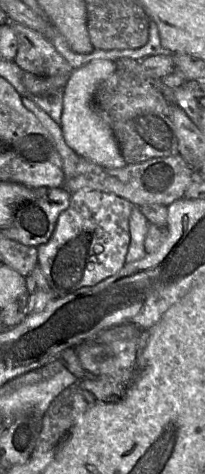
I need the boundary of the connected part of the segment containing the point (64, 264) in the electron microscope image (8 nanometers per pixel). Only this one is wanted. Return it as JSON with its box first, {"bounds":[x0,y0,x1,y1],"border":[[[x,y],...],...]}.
{"bounds":[37,190,133,297],"border":[[[79,190],[71,195],[70,204],[58,217],[51,237],[37,248],[37,264],[56,297],[93,286],[114,275],[123,267],[130,243],[129,219],[133,207],[130,201],[122,197],[98,190]]]}

